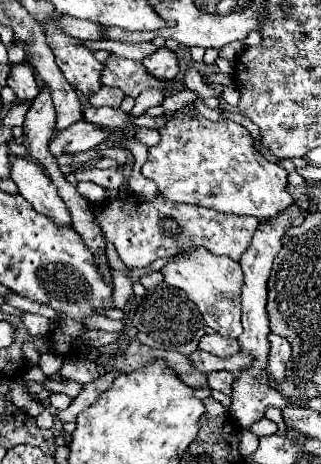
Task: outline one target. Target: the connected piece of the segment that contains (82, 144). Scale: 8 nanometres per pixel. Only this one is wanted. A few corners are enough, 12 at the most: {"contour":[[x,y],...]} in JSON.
{"contour":[[86,120],[56,132],[50,152],[62,156],[96,148],[108,130]]}

